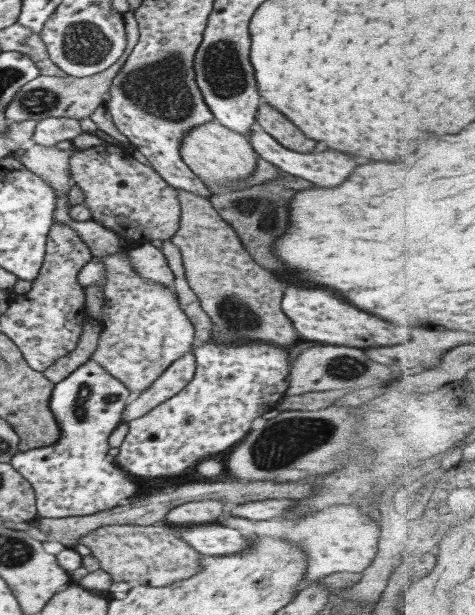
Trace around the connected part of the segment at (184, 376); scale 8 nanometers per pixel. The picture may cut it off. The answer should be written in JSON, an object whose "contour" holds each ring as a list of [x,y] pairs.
{"contour":[[[192,350],[172,362],[156,381],[150,384],[140,395],[132,396],[122,412],[124,422],[146,415],[157,405],[174,397],[194,377],[196,371],[195,355]]]}

